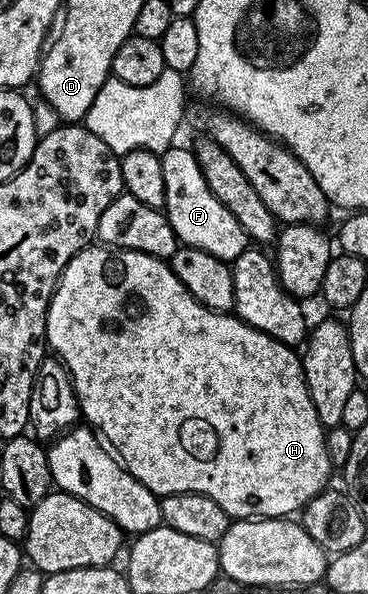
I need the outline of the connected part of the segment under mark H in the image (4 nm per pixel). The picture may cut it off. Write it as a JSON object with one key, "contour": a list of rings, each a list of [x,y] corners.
{"contour":[[[90,245],[80,251],[69,261],[51,297],[45,318],[45,341],[48,350],[65,364],[73,378],[77,406],[81,408],[84,422],[112,448],[125,470],[130,471],[147,489],[151,489],[154,495],[160,497],[190,491],[211,497],[211,501],[215,501],[215,505],[223,508],[234,520],[258,517],[276,519],[300,512],[305,504],[326,490],[328,483],[325,482],[331,472],[325,448],[326,428],[321,426],[309,396],[301,368],[302,356],[286,343],[275,341],[275,337],[267,337],[267,333],[247,325],[236,314],[212,311],[195,301],[195,297],[187,293],[183,281],[175,277],[166,260],[138,251],[110,249],[104,245]]]}

